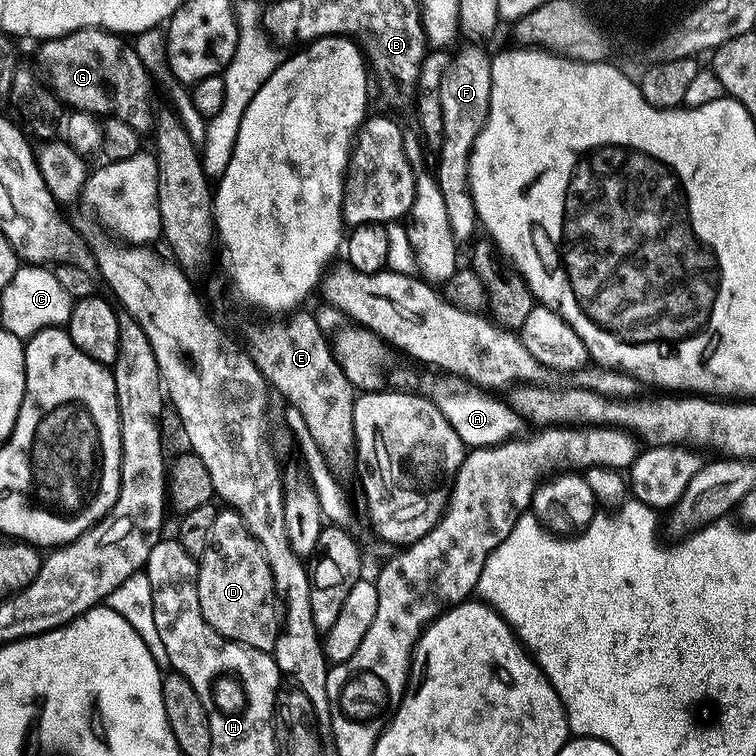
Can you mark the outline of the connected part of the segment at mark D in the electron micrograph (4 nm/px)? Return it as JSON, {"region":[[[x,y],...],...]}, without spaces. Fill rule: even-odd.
{"region":[[[224,506],[217,511],[214,518],[214,526],[210,526],[210,538],[206,542],[206,550],[199,556],[198,563],[198,606],[202,606],[202,618],[206,618],[206,622],[210,622],[210,626],[214,626],[214,630],[218,630],[218,634],[222,634],[227,640],[233,640],[239,644],[246,645],[247,648],[254,650],[262,650],[263,652],[272,652],[276,646],[276,639],[280,637],[282,631],[282,608],[279,603],[268,604],[268,599],[273,599],[276,587],[274,586],[274,578],[270,566],[264,557],[264,551],[259,542],[248,533],[247,526],[242,522],[242,518],[235,508]]]}

